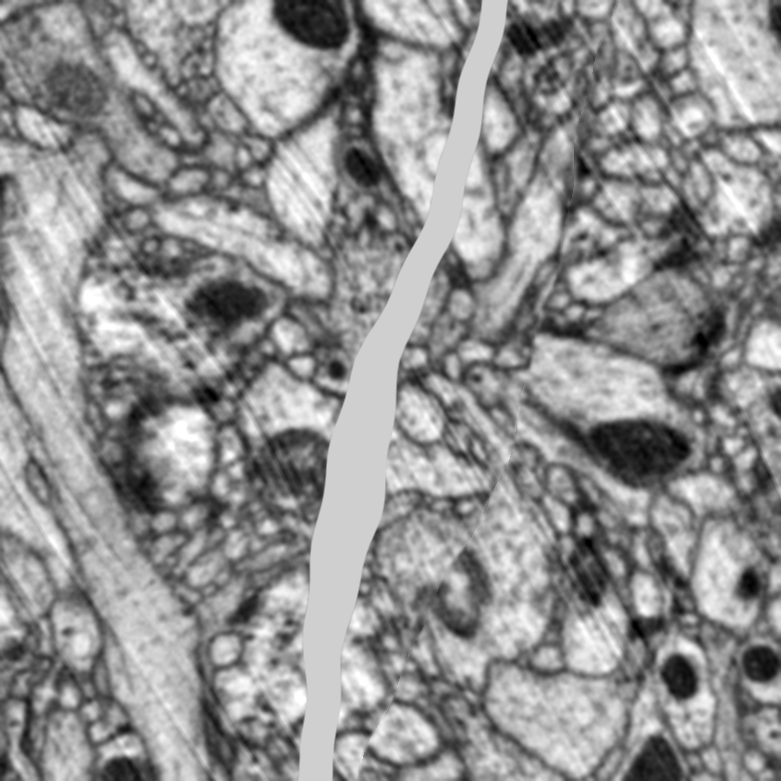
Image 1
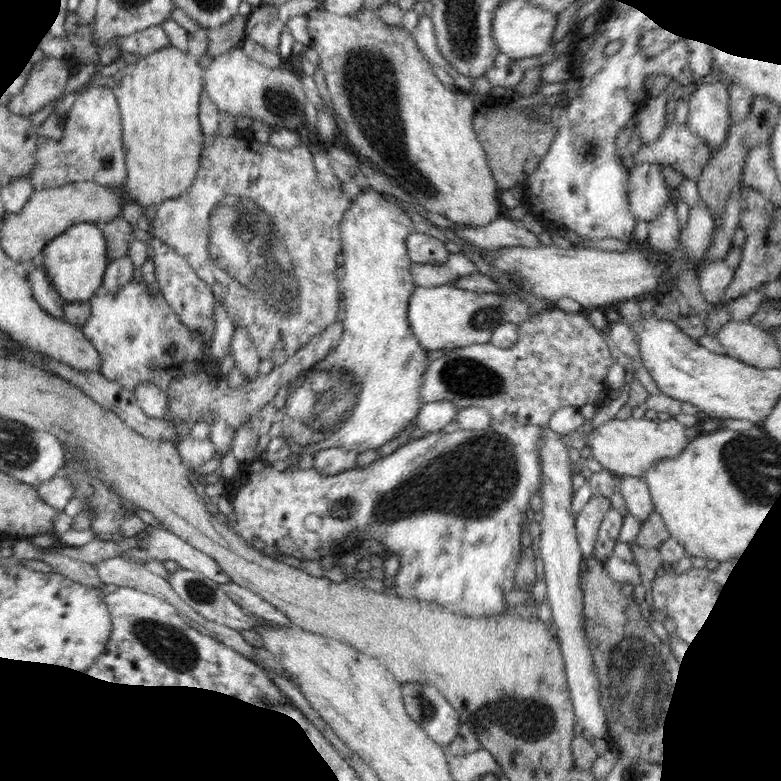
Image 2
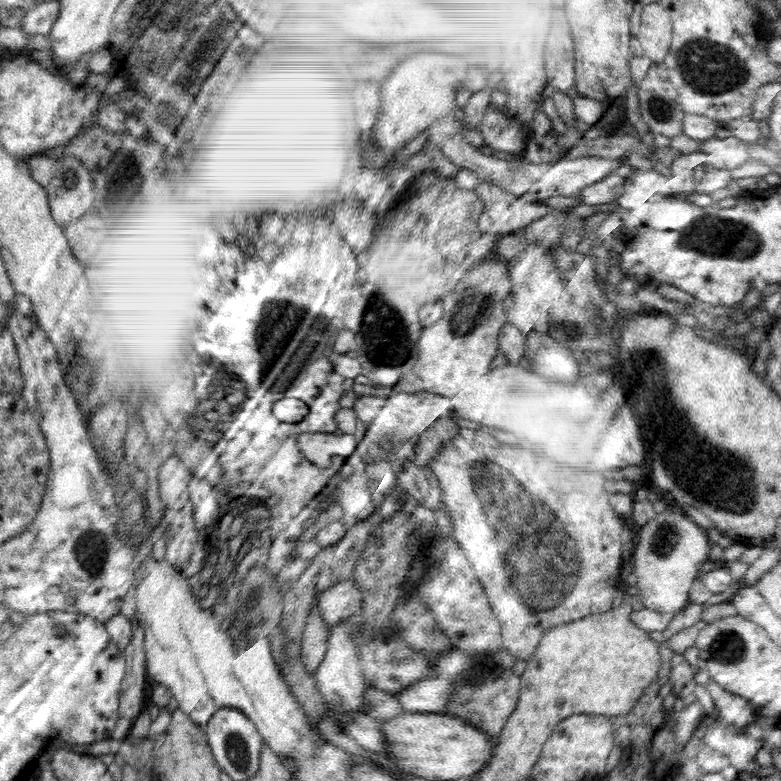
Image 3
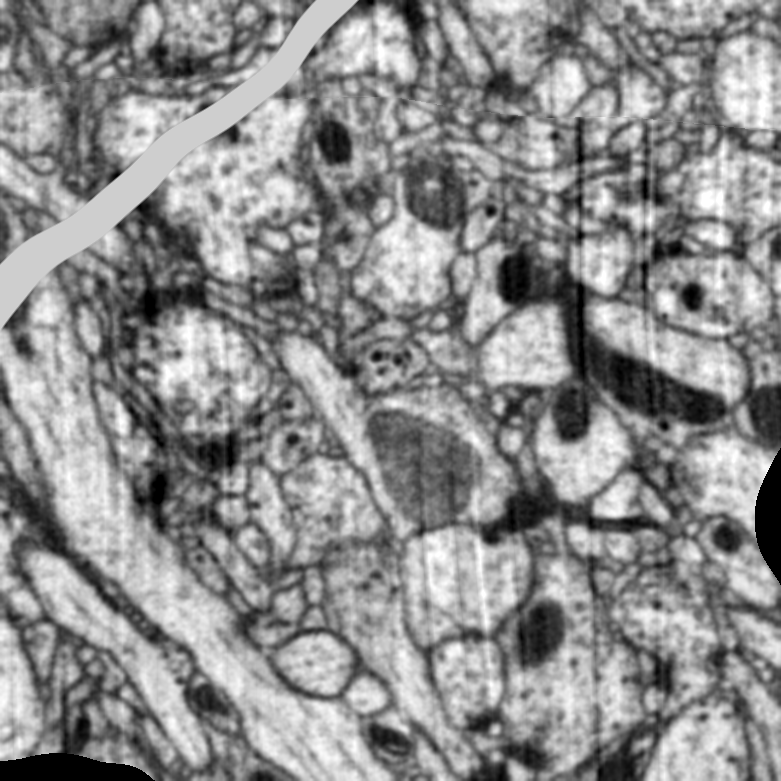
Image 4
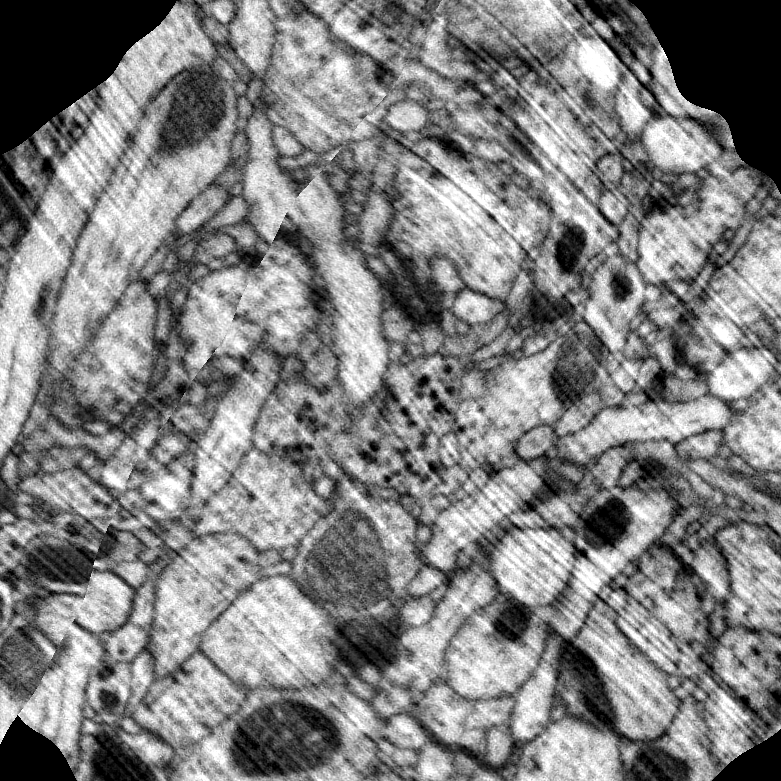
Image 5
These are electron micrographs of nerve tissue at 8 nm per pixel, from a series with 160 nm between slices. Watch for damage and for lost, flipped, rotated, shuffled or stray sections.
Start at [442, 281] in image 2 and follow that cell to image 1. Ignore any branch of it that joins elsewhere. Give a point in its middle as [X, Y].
[458, 436]

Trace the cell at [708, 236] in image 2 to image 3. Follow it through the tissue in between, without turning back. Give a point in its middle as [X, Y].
[563, 179]

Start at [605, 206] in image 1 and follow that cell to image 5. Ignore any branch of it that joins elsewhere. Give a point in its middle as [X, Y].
[741, 374]

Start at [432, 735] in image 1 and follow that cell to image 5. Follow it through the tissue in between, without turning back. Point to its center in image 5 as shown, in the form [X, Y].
[95, 597]

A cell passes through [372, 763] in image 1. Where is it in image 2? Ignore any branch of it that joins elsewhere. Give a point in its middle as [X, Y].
[49, 300]

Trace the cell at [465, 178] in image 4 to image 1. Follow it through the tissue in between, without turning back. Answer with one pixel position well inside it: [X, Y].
[422, 417]

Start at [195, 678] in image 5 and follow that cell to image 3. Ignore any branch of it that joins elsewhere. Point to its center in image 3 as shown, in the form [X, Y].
[576, 753]

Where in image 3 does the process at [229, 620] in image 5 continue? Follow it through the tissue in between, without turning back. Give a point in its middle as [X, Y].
[601, 662]

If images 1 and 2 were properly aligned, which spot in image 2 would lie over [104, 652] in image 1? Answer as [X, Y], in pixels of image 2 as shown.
[131, 506]

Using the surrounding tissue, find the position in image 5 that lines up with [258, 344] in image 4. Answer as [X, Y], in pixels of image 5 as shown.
[334, 326]

